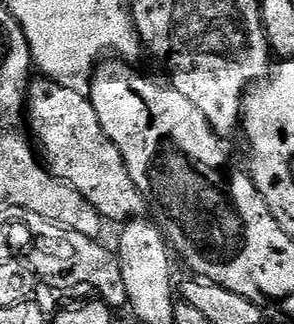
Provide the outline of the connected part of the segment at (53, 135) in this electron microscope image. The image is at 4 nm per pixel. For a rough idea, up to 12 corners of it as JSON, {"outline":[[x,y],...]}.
{"outline":[[45,77],[24,115],[46,170],[103,220],[147,214],[89,94]]}

